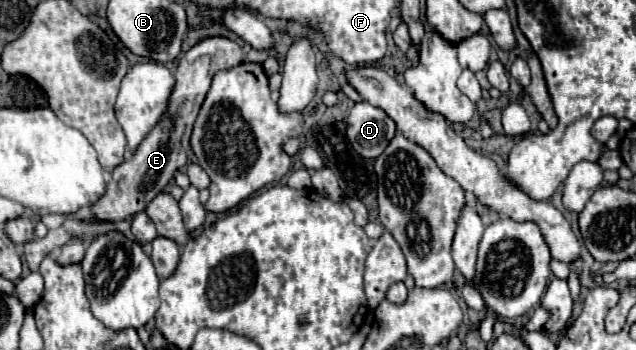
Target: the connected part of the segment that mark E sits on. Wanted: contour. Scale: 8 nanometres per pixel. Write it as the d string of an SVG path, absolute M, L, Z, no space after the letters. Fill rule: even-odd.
M206 37L198 41L194 47L190 47L178 61L178 69L174 71L174 89L170 93L170 105L166 113L162 115L162 121L150 129L150 133L144 137L142 145L134 151L134 155L126 161L122 161L114 171L112 179L106 187L104 197L100 197L98 203L94 203L92 211L98 219L108 221L120 221L126 219L138 211L144 211L146 205L168 185L168 181L174 177L174 173L186 165L186 149L188 139L192 133L192 125L196 121L196 115L200 111L200 105L210 89L210 81L216 71L234 67L238 63L244 63L246 55L242 47L228 39L228 37Z

